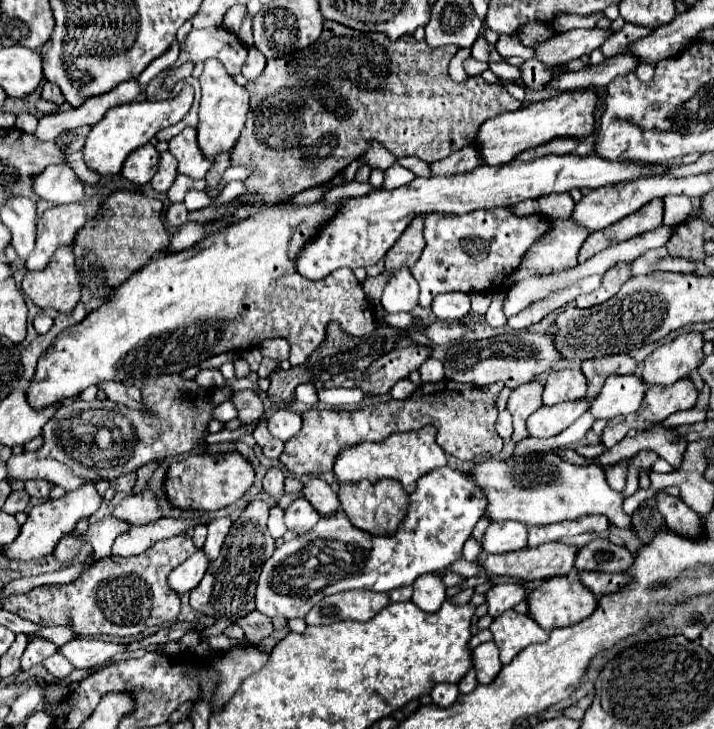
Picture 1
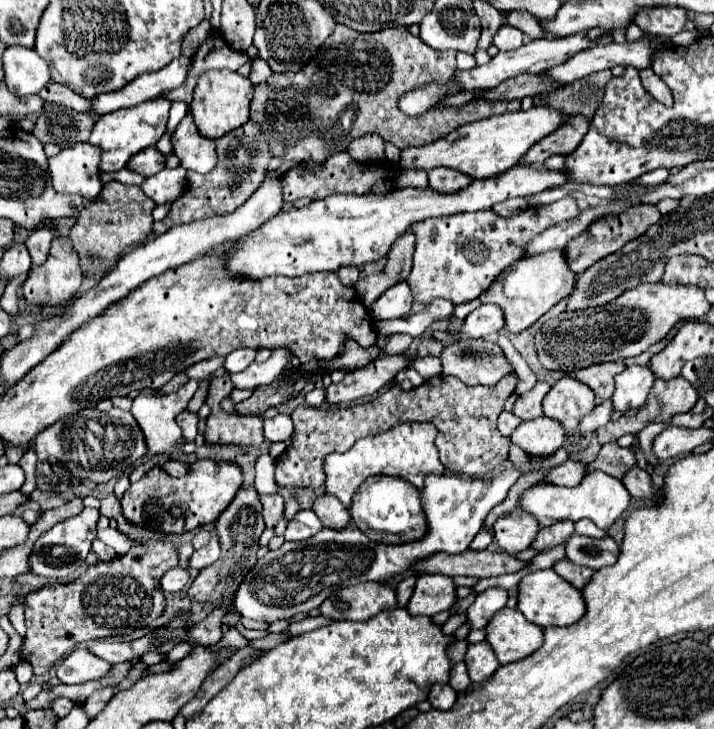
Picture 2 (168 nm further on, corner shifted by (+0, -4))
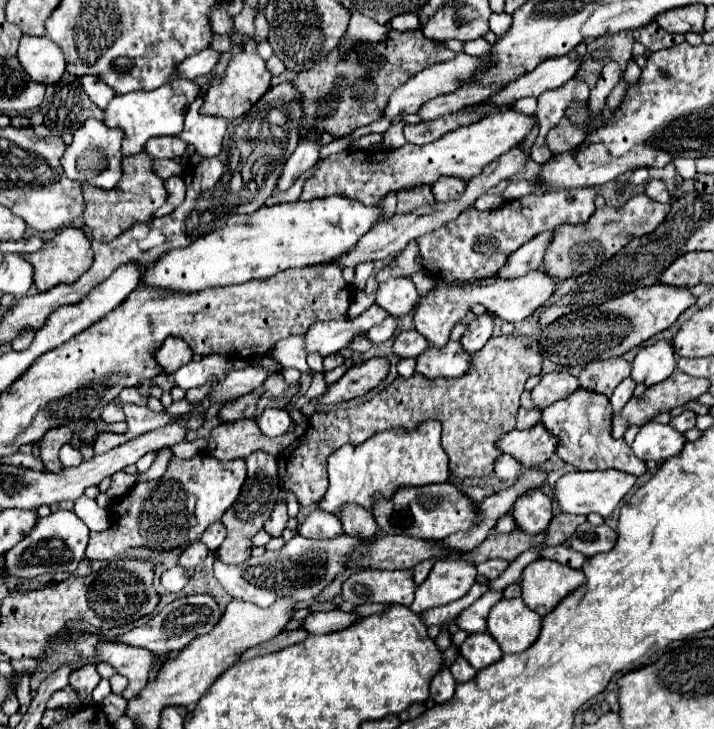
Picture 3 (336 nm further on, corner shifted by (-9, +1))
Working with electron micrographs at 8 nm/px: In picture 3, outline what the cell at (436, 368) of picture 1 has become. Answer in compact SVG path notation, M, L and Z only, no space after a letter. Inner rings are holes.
M544 268L528 272L526 276L514 280L486 278L486 280L474 280L470 284L442 284L442 280L438 280L428 294L418 298L414 308L414 324L416 330L430 344L444 346L450 340L450 330L468 314L468 310L474 304L482 304L490 314L506 322L520 322L526 316L530 316L538 306L542 306L552 296L552 292L554 292L554 282Z

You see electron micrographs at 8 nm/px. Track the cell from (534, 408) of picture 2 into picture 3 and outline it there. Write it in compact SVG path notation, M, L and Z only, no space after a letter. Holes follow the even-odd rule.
M566 370L544 374L538 386L532 390L532 400L540 410L544 410L546 406L570 396L576 388L578 388L578 378L574 378Z

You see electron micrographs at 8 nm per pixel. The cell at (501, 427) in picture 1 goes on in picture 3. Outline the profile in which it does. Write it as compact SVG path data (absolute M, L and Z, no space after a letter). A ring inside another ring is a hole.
M520 408L518 410L518 422L516 422L516 428L518 430L526 430L526 428L532 428L540 422L540 410L534 408L534 410L526 410L526 408Z

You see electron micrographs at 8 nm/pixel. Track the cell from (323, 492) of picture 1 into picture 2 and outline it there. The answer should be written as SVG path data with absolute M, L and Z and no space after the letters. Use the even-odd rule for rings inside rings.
M327 493L317 497L311 509L321 519L323 527L329 527L329 529L343 529L351 521L347 507L341 505L341 501L337 501L335 497L329 497Z

